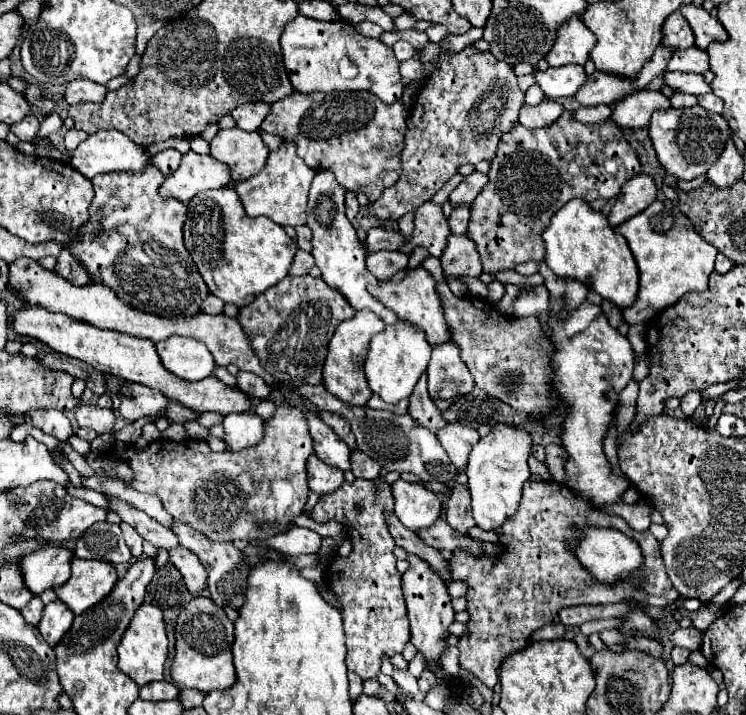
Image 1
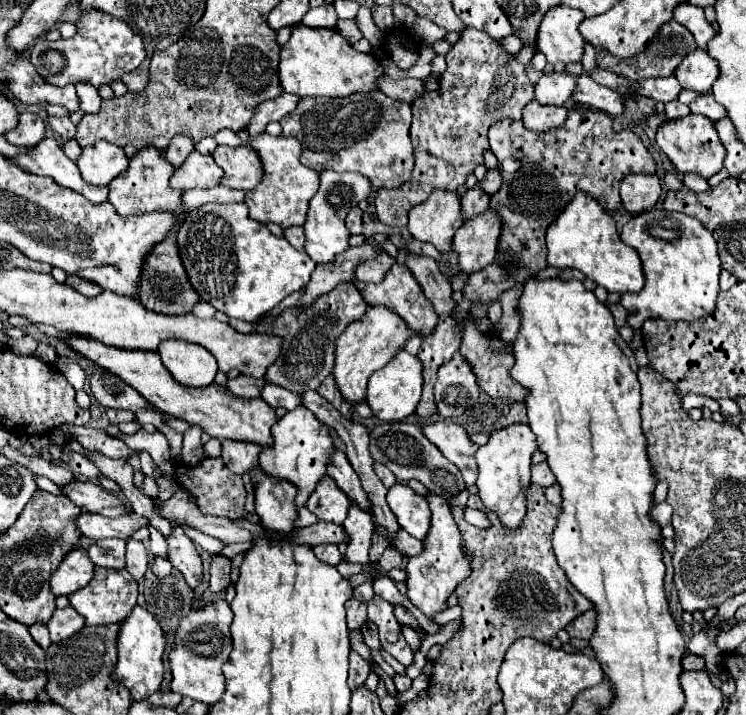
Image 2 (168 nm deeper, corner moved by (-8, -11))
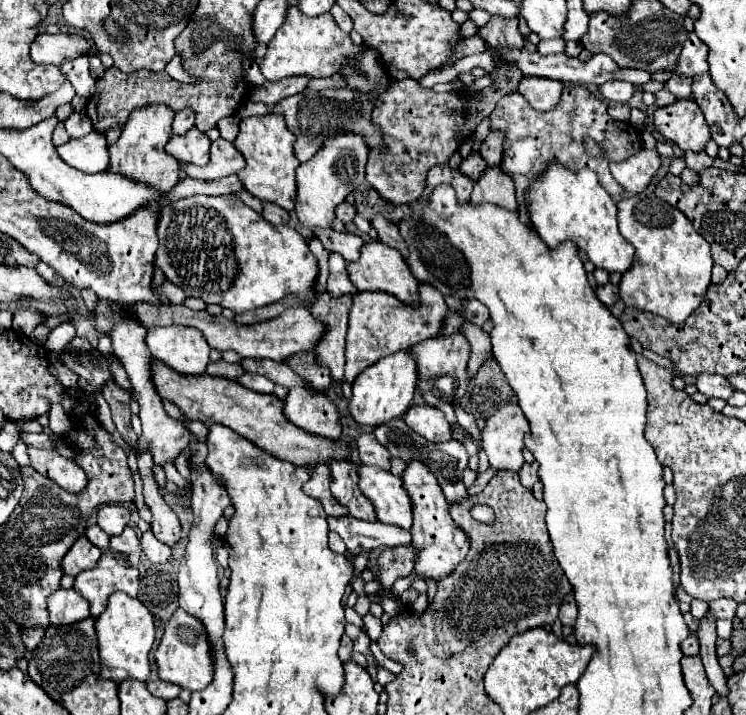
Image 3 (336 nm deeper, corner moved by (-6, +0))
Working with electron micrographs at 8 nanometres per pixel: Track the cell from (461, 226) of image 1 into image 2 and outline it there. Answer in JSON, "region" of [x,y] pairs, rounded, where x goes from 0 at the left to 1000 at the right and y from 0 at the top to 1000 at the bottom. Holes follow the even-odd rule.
{"region":[[[637,259],[634,264],[626,264],[626,270],[618,276],[618,290],[621,290],[621,303],[631,306],[655,290],[655,273],[645,267],[642,259]]]}

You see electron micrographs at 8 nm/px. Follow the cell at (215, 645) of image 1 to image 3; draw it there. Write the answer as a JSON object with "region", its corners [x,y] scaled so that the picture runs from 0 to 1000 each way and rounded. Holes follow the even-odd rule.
{"region":[[[237,850],[229,867],[221,876],[221,887],[216,892],[216,901],[208,912],[210,934],[213,934],[213,948],[240,957],[243,962],[253,965],[272,965],[283,957],[286,940],[288,940],[288,926],[286,926],[286,903],[280,898],[280,890],[275,884],[275,876],[267,864],[245,856],[245,850]]]}

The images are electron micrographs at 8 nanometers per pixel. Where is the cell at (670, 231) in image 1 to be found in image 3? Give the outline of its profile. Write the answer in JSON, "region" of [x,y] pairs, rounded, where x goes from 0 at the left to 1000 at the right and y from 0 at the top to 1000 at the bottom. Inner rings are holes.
{"region":[[[854,271],[827,285],[830,324],[851,347],[849,378],[838,380],[830,394],[832,420],[854,434],[875,436],[897,450],[918,450],[942,422],[953,397],[953,347],[934,327],[926,308],[878,271]]]}

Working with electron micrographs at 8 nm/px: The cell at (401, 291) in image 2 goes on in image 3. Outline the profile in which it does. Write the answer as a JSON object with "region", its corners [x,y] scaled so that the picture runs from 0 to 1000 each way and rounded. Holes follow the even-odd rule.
{"region":[[[492,338],[484,352],[484,361],[479,366],[468,366],[465,375],[468,389],[479,400],[479,406],[511,406],[527,411],[529,417],[548,428],[562,425],[562,392],[548,380],[543,361],[529,347],[521,347],[511,338]]]}

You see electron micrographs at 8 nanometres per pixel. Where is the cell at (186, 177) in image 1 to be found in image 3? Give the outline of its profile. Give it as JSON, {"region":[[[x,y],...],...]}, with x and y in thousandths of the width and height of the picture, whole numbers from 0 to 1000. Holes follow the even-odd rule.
{"region":[[[256,179],[248,190],[232,190],[224,199],[221,213],[232,218],[237,227],[275,232],[280,229],[280,204],[283,196],[264,179]]]}

